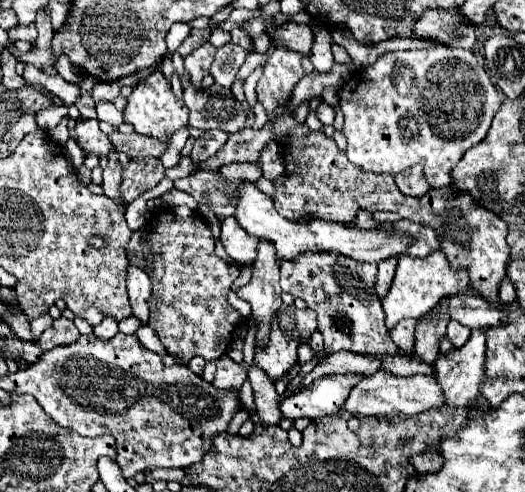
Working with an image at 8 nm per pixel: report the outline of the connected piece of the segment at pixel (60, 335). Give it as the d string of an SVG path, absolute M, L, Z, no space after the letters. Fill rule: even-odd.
M59 317L53 327L45 329L43 335L39 337L39 345L43 351L49 351L53 347L59 347L59 345L71 345L79 339L79 331L75 327L75 323L67 317Z

